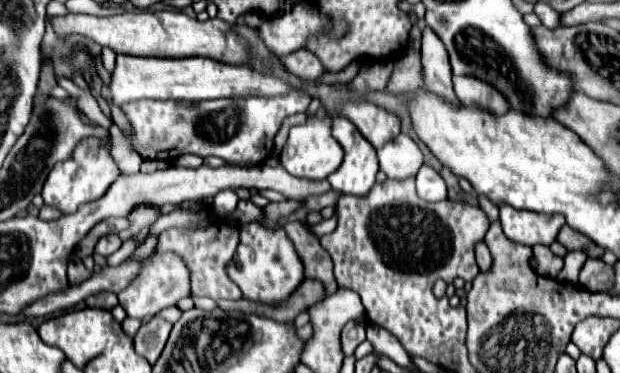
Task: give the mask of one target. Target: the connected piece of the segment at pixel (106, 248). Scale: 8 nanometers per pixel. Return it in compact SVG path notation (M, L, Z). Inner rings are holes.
M104 235L104 237L96 243L96 253L108 257L108 255L112 255L114 251L118 251L120 245L122 245L122 241L120 241L118 235Z

